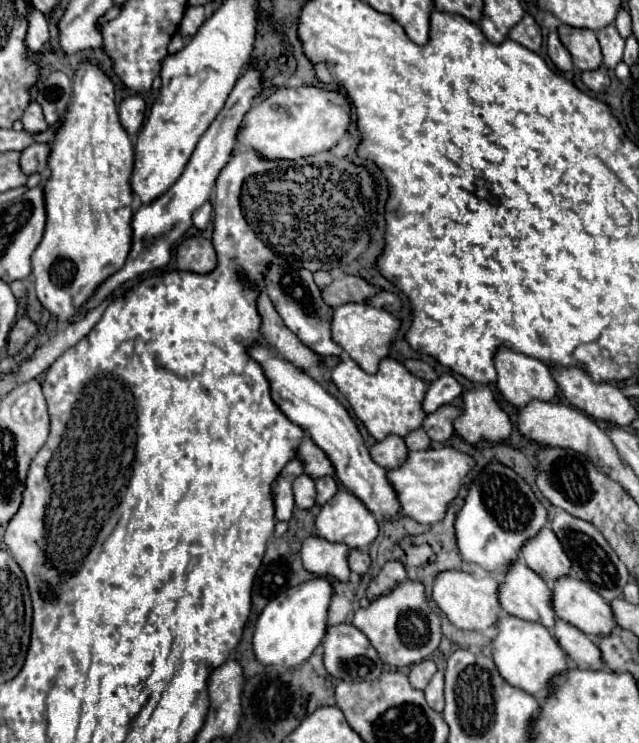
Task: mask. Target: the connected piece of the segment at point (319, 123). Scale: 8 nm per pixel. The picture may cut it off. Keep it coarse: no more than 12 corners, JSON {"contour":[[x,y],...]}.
{"contour":[[314,85],[276,89],[238,143],[266,159],[332,149],[350,103]]}

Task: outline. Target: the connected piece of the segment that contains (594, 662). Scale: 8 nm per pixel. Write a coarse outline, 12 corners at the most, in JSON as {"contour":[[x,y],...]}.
{"contour":[[562,619],[554,635],[574,665],[604,669],[592,637]]}

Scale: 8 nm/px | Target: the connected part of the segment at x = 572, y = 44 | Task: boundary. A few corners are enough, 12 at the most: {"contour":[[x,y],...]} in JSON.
{"contour":[[560,25],[560,41],[574,67],[602,65],[594,31]]}

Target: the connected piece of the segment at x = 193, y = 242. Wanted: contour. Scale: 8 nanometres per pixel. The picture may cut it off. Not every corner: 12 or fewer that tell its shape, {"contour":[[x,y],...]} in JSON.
{"contour":[[200,235],[180,241],[176,265],[210,273],[216,267],[212,243]]}

